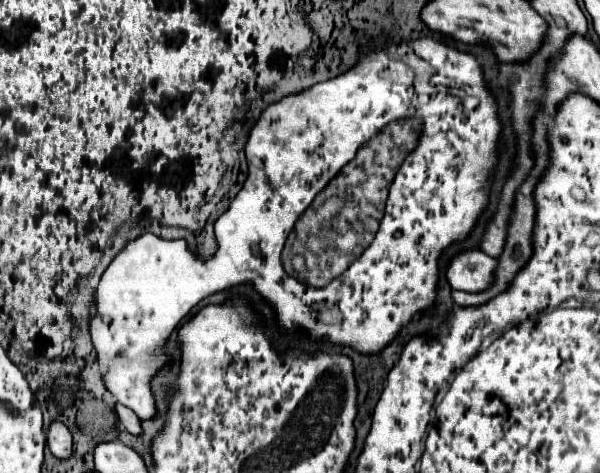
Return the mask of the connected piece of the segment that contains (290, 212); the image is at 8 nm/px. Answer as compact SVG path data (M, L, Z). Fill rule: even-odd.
M419 38L407 44L391 44L383 52L363 56L357 66L353 66L345 74L267 106L267 110L253 126L245 146L249 176L227 212L215 222L217 252L211 258L203 260L189 248L185 240L163 240L151 232L145 232L129 240L103 272L99 288L93 294L97 312L89 320L89 334L97 352L97 362L105 388L115 396L117 402L131 408L141 420L153 418L155 404L149 380L171 358L165 350L165 340L179 326L181 318L185 318L191 308L197 306L197 302L201 302L205 296L243 282L253 284L255 290L273 304L283 330L299 326L309 330L313 336L329 338L331 342L339 344L349 344L359 352L379 352L395 338L401 326L413 320L419 310L431 306L431 302L435 300L439 278L437 260L441 252L451 242L463 240L475 226L477 216L487 206L489 176L497 162L499 132L501 126L497 122L497 110L487 90L477 58L435 42L433 38ZM413 54L429 62L429 66L433 68L431 84L461 88L468 95L477 97L479 105L471 112L465 112L461 102L453 96L417 96L413 92L415 72L405 62L405 56ZM405 118L421 122L419 138L415 150L405 156L393 184L389 186L383 220L365 254L361 254L353 262L353 266L349 266L339 278L331 280L323 288L313 288L289 276L281 266L281 250L297 218L329 184L329 180L333 180L341 172L341 168L355 158L357 150L365 142L383 132L383 128L387 128L394 120Z

